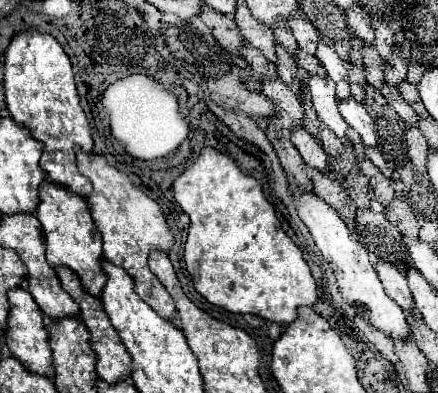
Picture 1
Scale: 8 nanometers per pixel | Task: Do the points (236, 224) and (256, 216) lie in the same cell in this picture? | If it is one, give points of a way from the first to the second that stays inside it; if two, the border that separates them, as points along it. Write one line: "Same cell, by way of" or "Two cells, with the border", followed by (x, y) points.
Same cell, by way of (245, 230)

